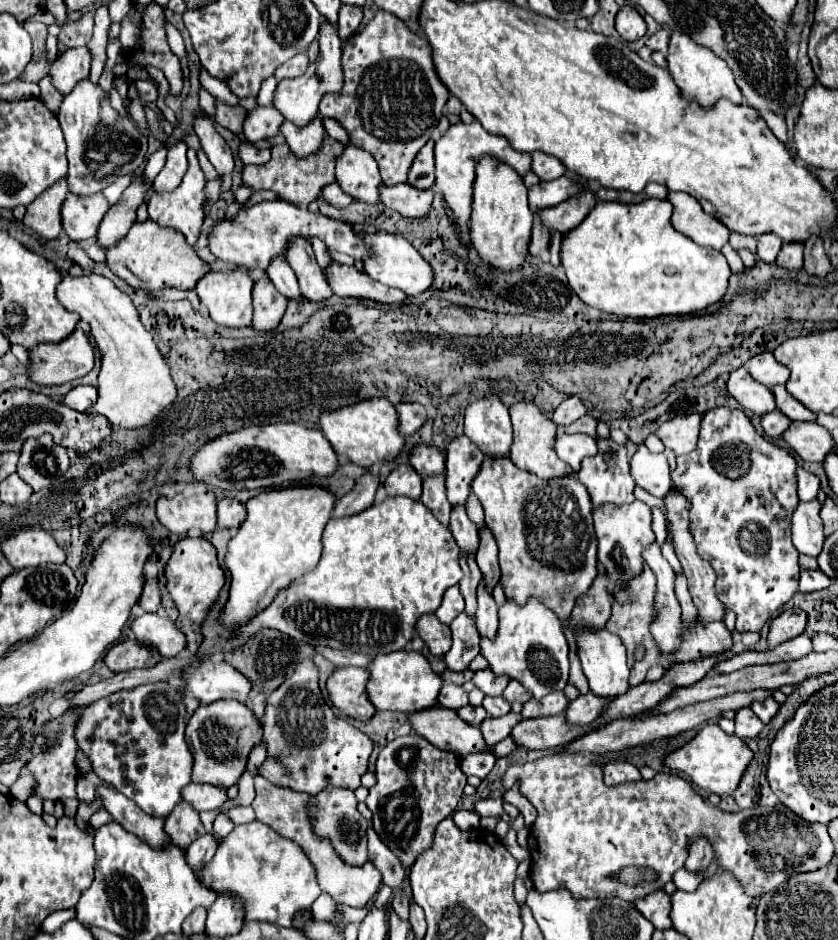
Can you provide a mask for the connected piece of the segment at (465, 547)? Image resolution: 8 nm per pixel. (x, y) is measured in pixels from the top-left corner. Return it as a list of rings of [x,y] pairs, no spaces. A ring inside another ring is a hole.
[[[461,506],[453,508],[449,528],[451,528],[451,534],[457,540],[461,552],[465,556],[475,556],[475,552],[479,548],[479,532],[477,532],[475,524],[469,520],[469,516],[465,514],[465,508],[461,508]]]

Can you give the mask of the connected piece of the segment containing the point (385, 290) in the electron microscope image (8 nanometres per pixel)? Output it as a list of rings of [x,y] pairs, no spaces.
[[[333,262],[325,278],[333,288],[333,294],[341,298],[367,298],[379,304],[401,304],[407,300],[405,292],[389,288],[381,282],[373,282],[373,278],[369,278],[367,274],[357,272],[355,266],[341,266]]]

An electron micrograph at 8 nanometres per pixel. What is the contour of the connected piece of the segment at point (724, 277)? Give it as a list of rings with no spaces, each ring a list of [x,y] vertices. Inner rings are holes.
[[[649,198],[641,204],[623,204],[623,202],[597,202],[589,212],[585,222],[569,234],[565,234],[561,246],[561,266],[569,278],[575,294],[597,310],[623,316],[623,318],[663,318],[663,316],[681,316],[705,310],[717,304],[729,286],[731,268],[727,258],[709,246],[699,246],[685,234],[677,232],[671,224],[673,206],[669,200]]]

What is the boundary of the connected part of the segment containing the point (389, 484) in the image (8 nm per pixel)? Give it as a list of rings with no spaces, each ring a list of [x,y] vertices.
[[[399,466],[395,468],[387,480],[385,480],[385,490],[389,496],[407,496],[411,500],[421,498],[421,478],[411,466]]]

